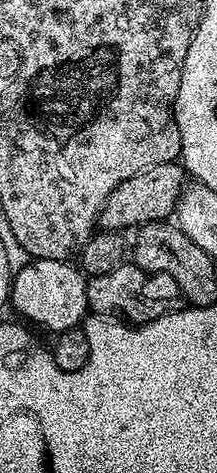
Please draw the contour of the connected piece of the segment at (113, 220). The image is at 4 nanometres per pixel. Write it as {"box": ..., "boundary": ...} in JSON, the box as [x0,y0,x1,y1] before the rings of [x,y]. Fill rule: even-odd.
{"box":[101,162,188,233],"boundary":[[[181,162],[152,165],[152,169],[144,169],[144,173],[136,173],[136,177],[128,177],[128,181],[112,189],[108,201],[102,206],[101,226],[107,231],[126,233],[129,227],[137,229],[146,223],[169,220],[175,214],[178,199],[187,183],[188,176]]]}

